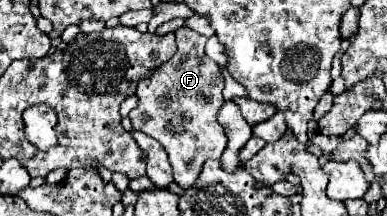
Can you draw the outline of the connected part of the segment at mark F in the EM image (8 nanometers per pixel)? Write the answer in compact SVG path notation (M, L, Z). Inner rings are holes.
M179 27L175 31L177 51L165 61L155 73L139 79L137 97L139 105L129 113L129 119L135 129L157 139L169 155L169 163L173 167L173 179L183 189L189 189L207 159L219 159L227 137L223 127L217 123L217 113L223 107L223 75L219 65L205 55L205 37Z

